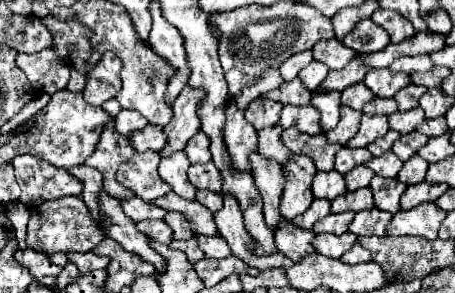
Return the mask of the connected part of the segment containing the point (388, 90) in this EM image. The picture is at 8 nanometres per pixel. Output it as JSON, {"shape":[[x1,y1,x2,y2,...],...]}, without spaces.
{"shape":[[381,68,381,70,369,70,365,76,365,86,371,88,371,92,379,98,393,98,401,88,405,88,407,84,411,84,411,78,407,74,399,74,399,72,391,72,389,68]]}

